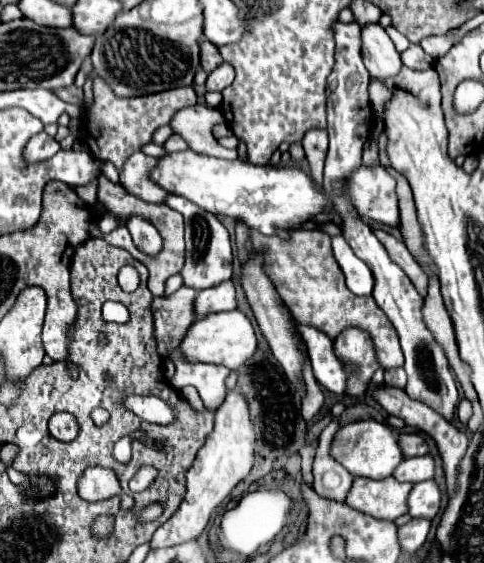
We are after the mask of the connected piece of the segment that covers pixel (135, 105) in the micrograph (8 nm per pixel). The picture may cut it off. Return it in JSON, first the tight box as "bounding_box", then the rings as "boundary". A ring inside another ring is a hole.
{"bounding_box":[80,76,196,170],"boundary":[[[94,76],[92,82],[94,82],[94,106],[84,114],[84,120],[80,124],[80,136],[96,158],[100,158],[102,162],[116,164],[118,170],[122,168],[124,160],[130,154],[140,150],[142,144],[152,142],[154,130],[168,124],[172,120],[172,114],[176,114],[176,110],[196,104],[196,92],[192,86],[138,98],[118,98],[110,90],[110,86],[98,76]]]}

